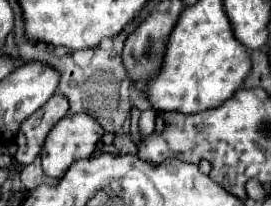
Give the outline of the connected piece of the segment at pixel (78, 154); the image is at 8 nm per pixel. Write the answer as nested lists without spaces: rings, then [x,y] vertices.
[[[87,113],[65,115],[47,135],[41,151],[43,171],[53,179],[61,179],[63,173],[77,159],[87,159],[95,151],[103,127]]]

